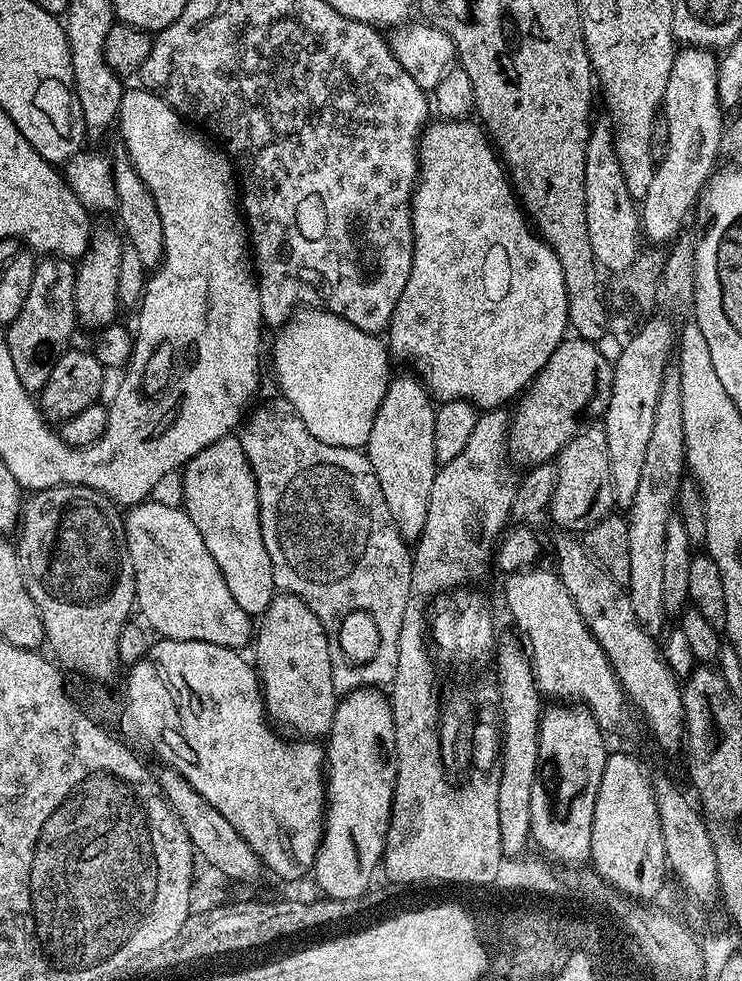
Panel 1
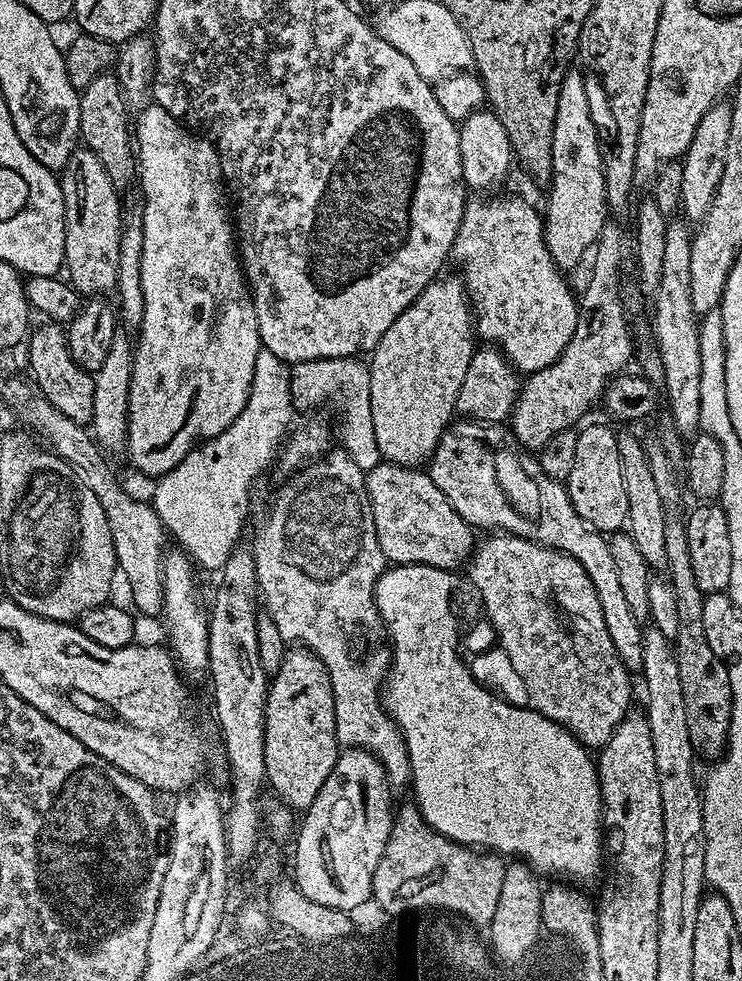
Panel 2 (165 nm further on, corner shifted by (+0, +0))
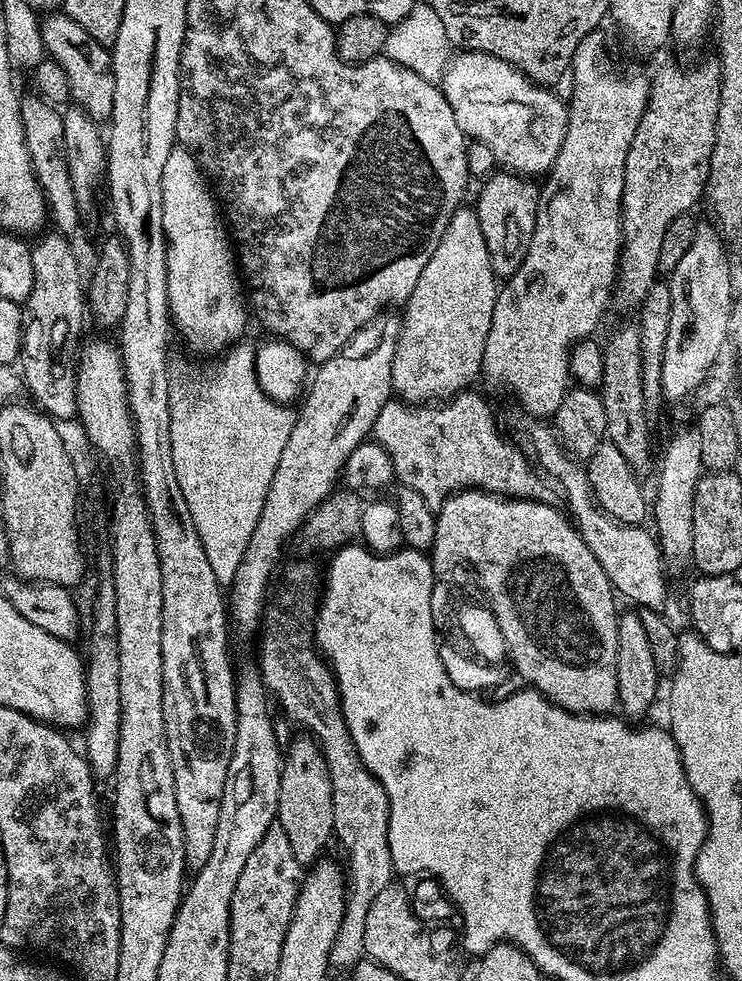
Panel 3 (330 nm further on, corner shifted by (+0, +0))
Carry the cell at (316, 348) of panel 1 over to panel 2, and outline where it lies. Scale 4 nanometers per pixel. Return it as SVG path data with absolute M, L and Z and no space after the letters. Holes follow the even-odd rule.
M351 356L342 358L326 358L311 360L291 365L290 394L292 407L304 412L324 404L335 394L340 399L340 408L344 417L340 420L340 440L343 451L354 458L354 466L358 466L366 474L380 463L382 457L378 450L378 441L374 439L374 418L370 414L370 378L368 368L360 365L359 359Z

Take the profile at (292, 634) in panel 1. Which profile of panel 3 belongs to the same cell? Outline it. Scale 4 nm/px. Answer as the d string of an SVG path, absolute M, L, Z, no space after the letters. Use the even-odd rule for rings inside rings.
M300 734L289 748L287 745L283 753L276 818L282 830L286 830L286 838L290 838L294 858L298 858L301 866L311 866L325 855L324 847L327 846L328 839L331 841L334 836L330 770L319 744L307 734Z

